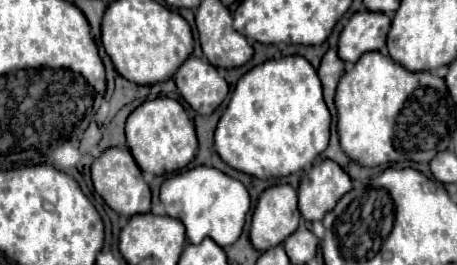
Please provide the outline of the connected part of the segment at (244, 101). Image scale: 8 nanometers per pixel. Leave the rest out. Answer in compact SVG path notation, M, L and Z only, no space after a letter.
M300 55L282 57L278 61L266 61L250 69L238 83L230 97L226 111L222 113L214 131L214 149L220 159L232 169L258 177L274 179L288 177L308 167L326 147L330 139L330 111L322 97L322 83L316 69Z

